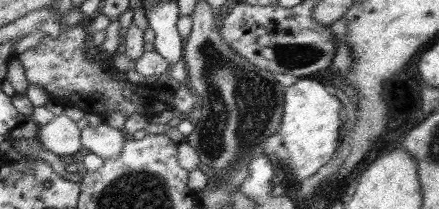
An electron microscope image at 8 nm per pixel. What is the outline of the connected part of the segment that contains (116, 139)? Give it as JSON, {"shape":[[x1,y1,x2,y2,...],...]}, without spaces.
{"shape":[[105,120,96,128,88,125,81,130,81,145,103,160,118,157,124,146,124,139,125,135,110,127]]}

